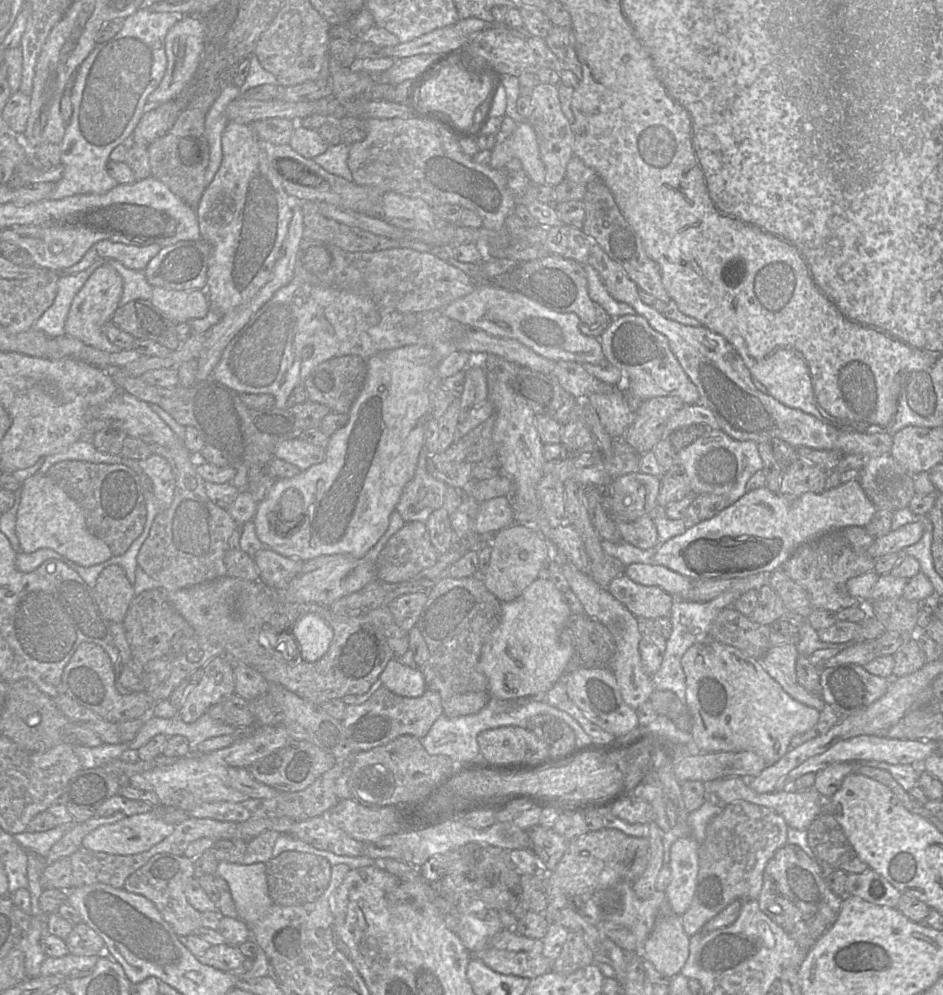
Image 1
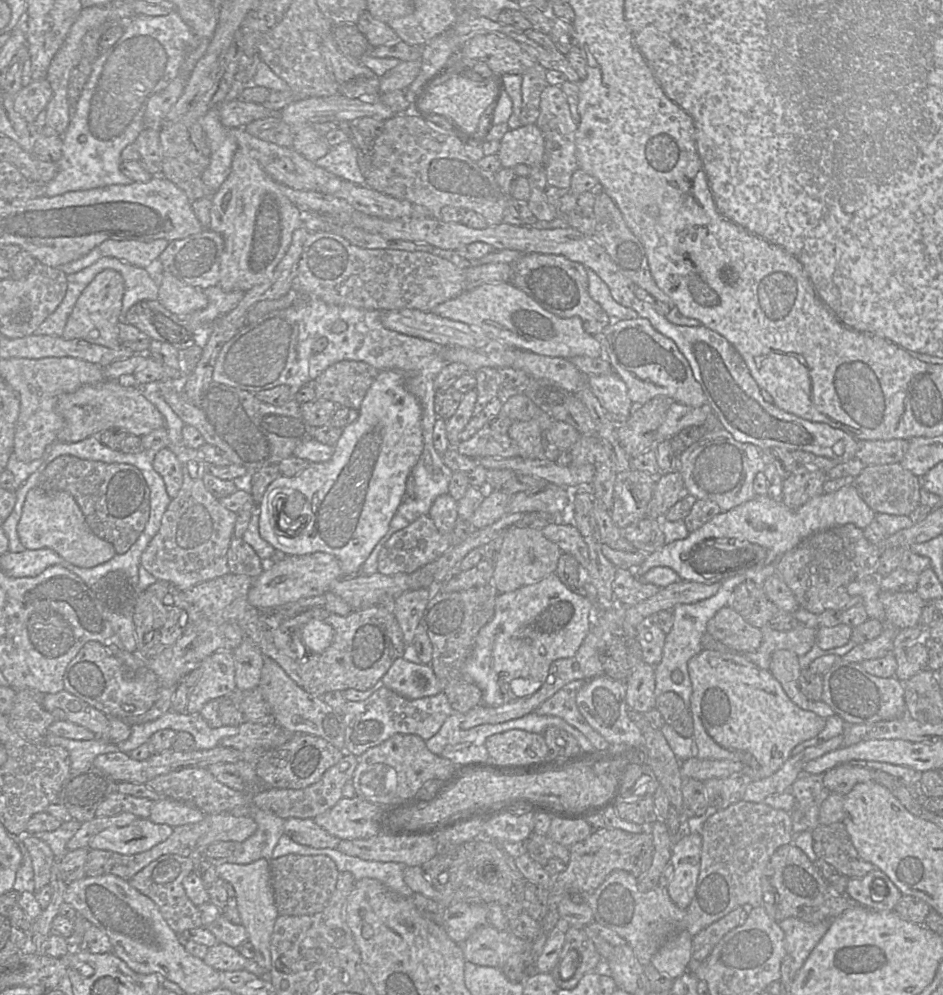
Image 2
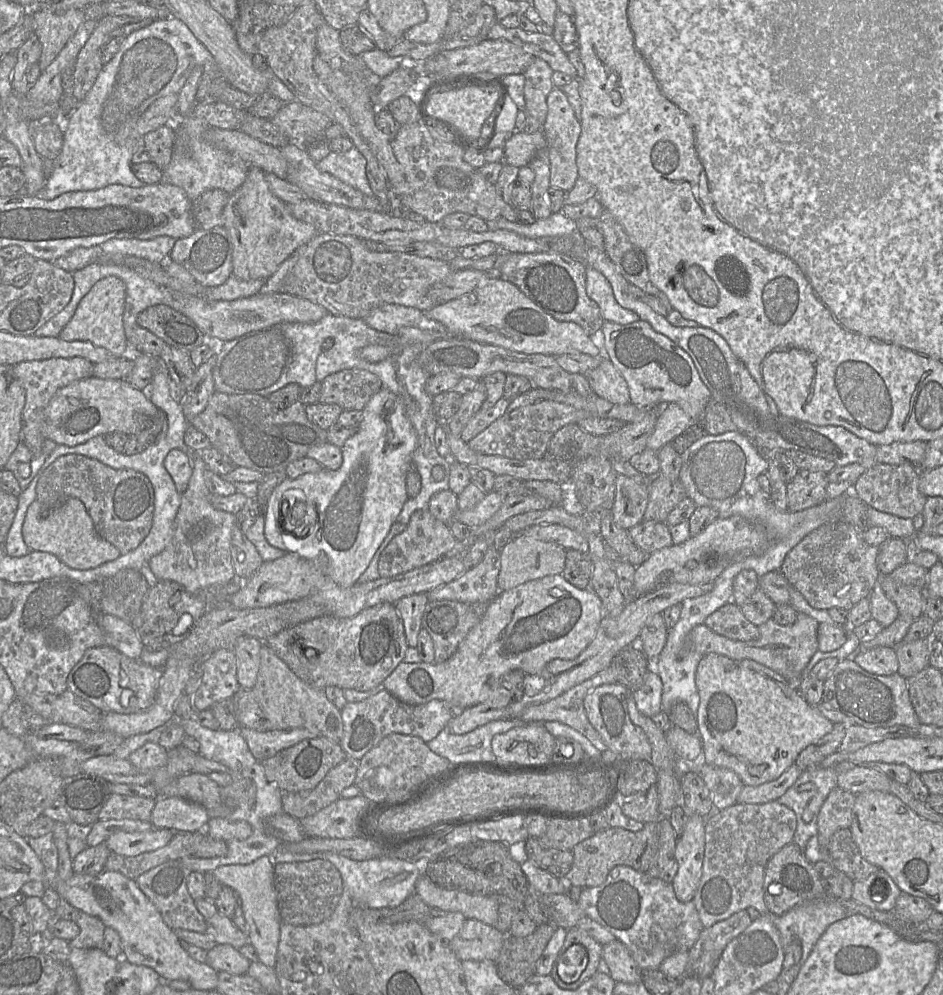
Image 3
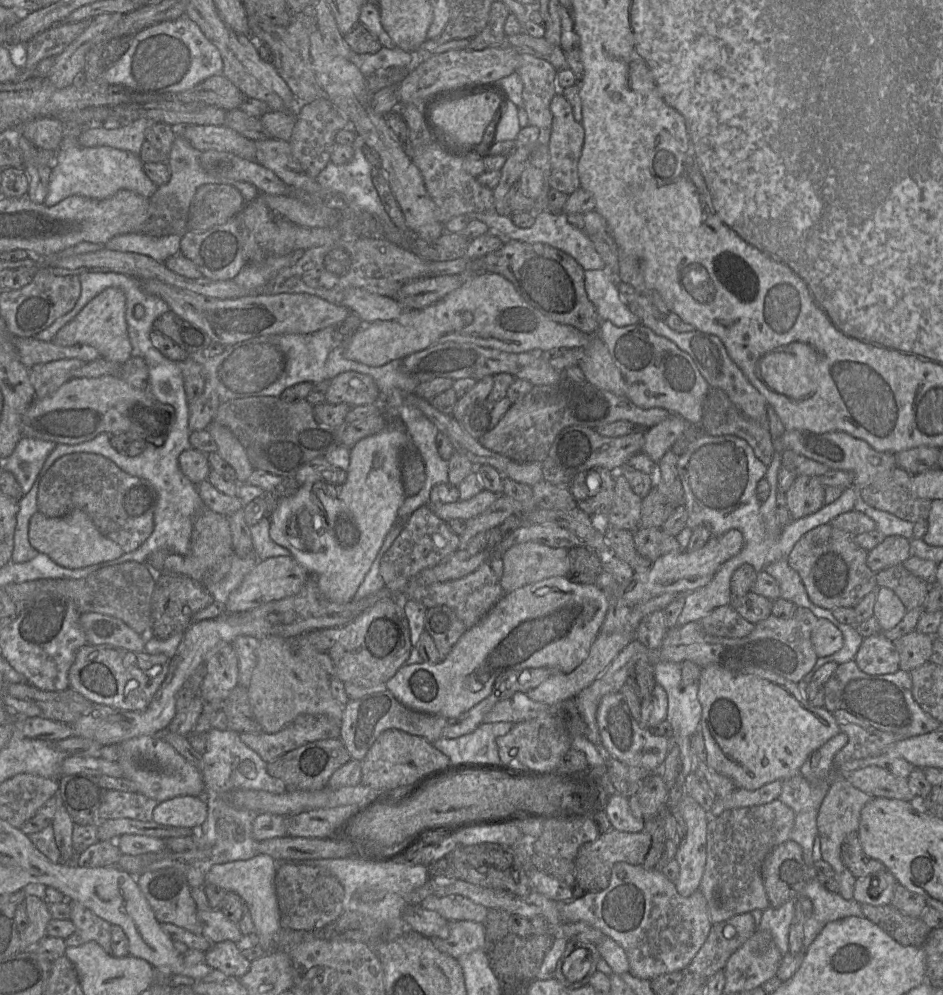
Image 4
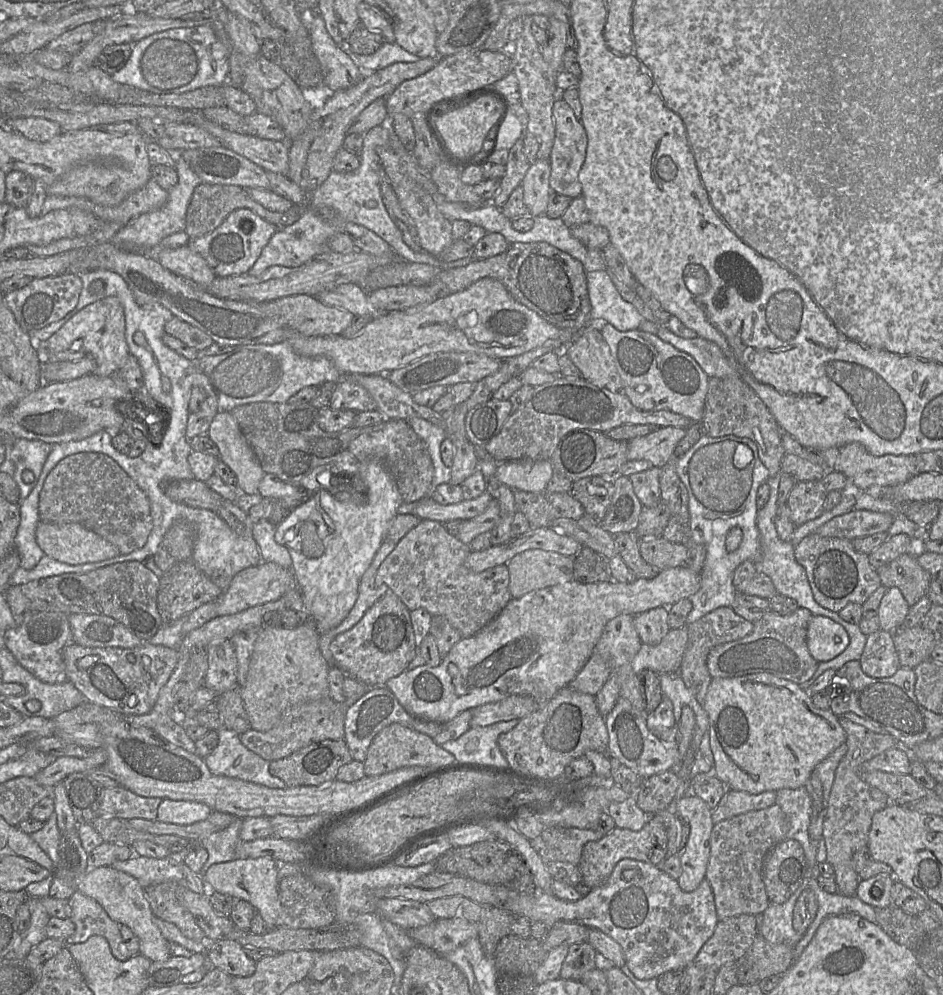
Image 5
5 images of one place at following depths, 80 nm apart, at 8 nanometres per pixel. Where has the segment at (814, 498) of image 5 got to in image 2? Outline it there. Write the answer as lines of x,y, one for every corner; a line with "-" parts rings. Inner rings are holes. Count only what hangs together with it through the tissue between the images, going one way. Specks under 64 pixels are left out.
799,465
783,480
782,501
791,509
802,506
811,498
824,493
827,473
816,468

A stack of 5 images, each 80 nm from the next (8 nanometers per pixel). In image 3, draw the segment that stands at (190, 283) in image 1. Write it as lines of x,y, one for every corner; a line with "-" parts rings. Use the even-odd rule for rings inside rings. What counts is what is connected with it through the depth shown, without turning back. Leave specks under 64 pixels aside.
216,226
210,230
196,230
186,238
176,239
168,259
186,268
205,290
224,284
232,275
232,253
233,246
226,229

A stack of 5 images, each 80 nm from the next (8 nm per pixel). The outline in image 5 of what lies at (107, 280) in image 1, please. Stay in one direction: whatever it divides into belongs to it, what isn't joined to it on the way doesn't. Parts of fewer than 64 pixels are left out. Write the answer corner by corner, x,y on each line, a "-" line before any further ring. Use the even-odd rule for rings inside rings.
107,296
87,305
40,346
49,352
83,350
97,363
94,375
114,376
130,355
125,337
124,307
120,299
116,296

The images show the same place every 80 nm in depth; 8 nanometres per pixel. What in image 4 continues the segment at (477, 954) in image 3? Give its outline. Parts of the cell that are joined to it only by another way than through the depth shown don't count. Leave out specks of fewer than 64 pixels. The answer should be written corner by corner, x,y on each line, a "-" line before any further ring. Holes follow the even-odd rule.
467,920
450,922
447,938
431,937
430,939
439,951
456,959
464,954
488,947
484,923

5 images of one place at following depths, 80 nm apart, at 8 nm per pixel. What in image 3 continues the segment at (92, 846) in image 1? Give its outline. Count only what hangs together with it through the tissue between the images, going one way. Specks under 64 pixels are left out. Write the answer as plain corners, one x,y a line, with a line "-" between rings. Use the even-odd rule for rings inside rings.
155,827
141,832
118,831
110,835
104,843
111,852
131,857
164,847
173,834
169,829

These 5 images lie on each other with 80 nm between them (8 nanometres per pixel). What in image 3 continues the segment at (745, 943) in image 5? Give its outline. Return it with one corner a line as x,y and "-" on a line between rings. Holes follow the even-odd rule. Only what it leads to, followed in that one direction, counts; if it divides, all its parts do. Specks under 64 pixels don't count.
741,910
725,920
704,928
689,950
685,975
699,979
710,977
728,943
751,923
749,913

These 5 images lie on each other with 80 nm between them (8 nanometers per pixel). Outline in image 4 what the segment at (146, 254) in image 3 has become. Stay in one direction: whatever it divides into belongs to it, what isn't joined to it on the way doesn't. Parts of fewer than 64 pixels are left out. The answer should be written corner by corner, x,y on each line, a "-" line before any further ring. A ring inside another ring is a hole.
130,233
112,237
104,247
113,251
133,252
148,256
164,263
171,256
179,253
182,235
151,235

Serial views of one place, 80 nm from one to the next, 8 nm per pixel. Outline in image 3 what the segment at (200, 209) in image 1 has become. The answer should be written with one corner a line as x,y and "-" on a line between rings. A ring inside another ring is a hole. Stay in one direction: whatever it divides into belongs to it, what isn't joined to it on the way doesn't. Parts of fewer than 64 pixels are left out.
249,165
244,183
229,195
221,218
233,246
232,275
243,280
268,279
295,250
319,233
311,224
296,219
288,204
271,192
265,173

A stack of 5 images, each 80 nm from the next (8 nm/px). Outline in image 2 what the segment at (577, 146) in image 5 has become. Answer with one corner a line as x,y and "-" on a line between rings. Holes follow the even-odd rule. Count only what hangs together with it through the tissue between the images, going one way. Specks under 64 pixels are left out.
548,85
541,93
539,117
536,126
540,129
545,141
544,168
547,176
547,185
554,186
562,191
569,191
571,177
579,168
575,156
575,140
578,126
575,124
566,95
560,86

